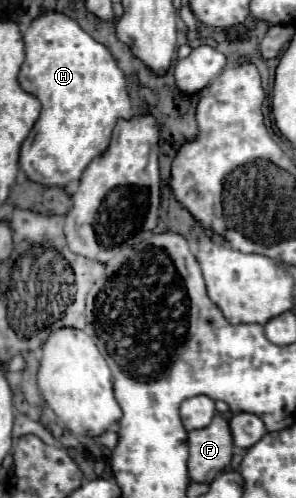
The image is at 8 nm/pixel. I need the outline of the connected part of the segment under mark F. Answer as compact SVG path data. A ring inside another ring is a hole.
M217 414L207 428L189 434L189 476L193 482L211 482L231 464L233 436L225 416Z

